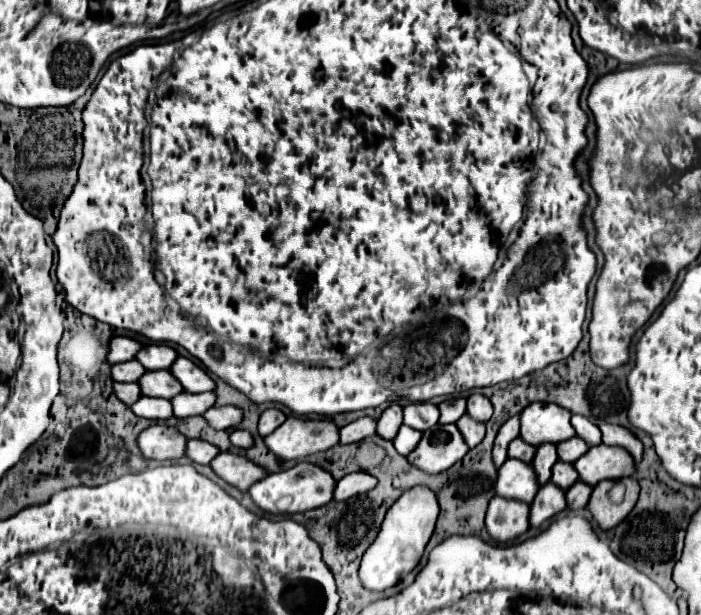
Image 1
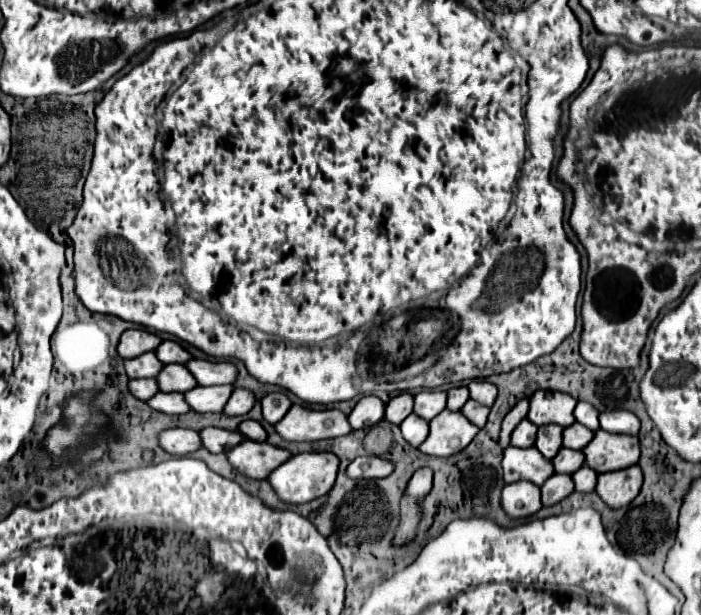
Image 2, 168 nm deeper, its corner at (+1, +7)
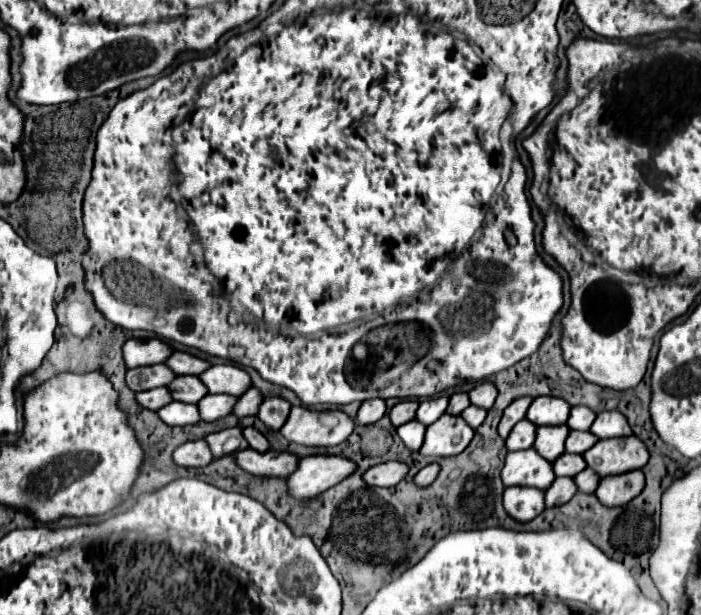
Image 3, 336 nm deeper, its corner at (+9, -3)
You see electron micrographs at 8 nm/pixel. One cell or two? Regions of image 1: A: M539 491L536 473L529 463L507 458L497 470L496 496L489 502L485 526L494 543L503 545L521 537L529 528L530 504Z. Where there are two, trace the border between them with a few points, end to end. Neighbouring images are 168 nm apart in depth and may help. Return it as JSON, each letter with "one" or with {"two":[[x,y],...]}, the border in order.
{"A":{"two":[[496,496],[520,500],[529,504]]}}

